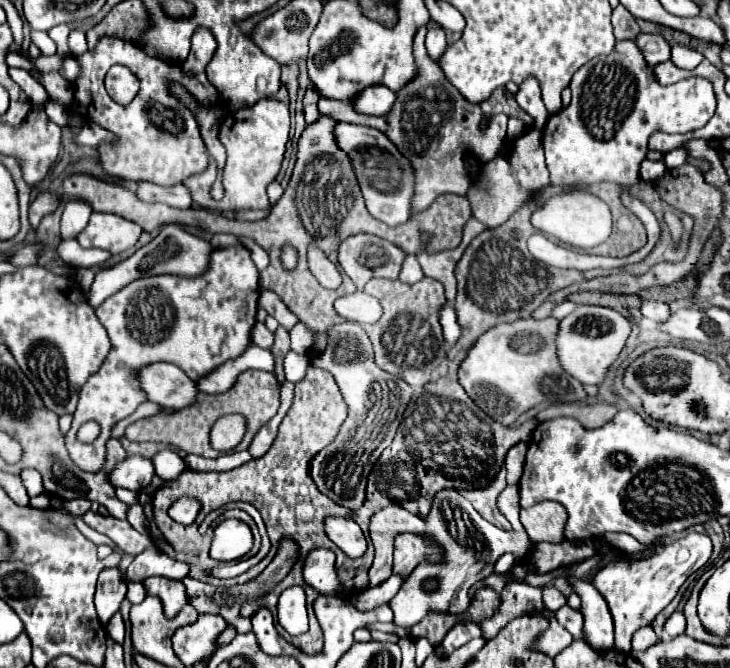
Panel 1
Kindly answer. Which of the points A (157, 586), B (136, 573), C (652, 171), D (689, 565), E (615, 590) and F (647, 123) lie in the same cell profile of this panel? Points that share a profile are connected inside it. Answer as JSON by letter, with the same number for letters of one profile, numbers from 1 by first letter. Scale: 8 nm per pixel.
{"A":1,"B":2,"C":3,"D":4,"E":4,"F":5}

